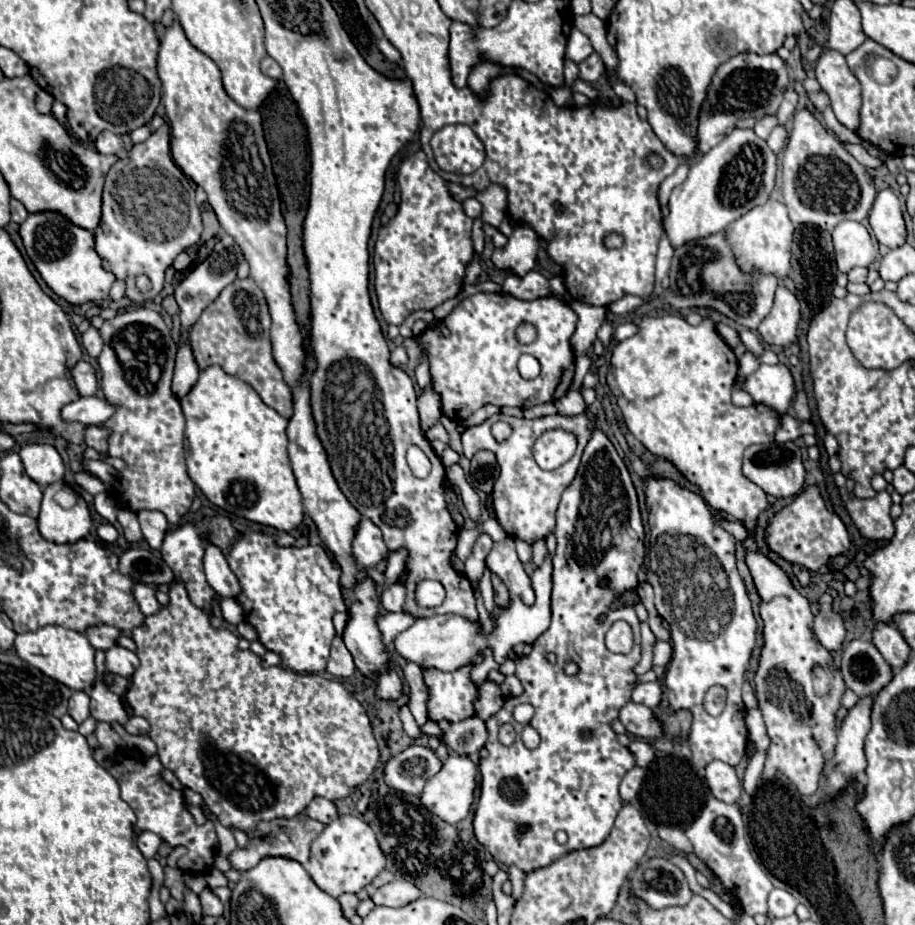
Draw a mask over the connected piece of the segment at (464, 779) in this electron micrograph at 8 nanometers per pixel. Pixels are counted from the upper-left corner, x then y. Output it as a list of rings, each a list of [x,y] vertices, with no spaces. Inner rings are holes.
[[[458,754],[448,756],[442,762],[440,772],[426,782],[420,802],[428,812],[436,814],[440,820],[444,820],[448,824],[456,824],[456,822],[464,820],[466,814],[470,812],[470,806],[474,800],[474,788],[476,788],[476,764],[468,756],[458,756]]]

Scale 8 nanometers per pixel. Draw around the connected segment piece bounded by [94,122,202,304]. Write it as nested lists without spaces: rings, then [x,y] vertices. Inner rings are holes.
[[[164,122],[158,130],[152,132],[152,136],[142,142],[140,146],[134,146],[132,152],[138,152],[138,164],[132,164],[132,158],[120,158],[108,172],[104,194],[102,194],[102,218],[96,228],[96,252],[102,256],[104,266],[120,280],[126,280],[126,296],[138,304],[146,300],[154,300],[154,296],[164,286],[164,272],[168,266],[172,266],[174,258],[184,252],[186,248],[194,246],[200,240],[202,234],[202,220],[200,220],[200,208],[194,202],[194,188],[190,186],[190,180],[184,176],[184,172],[176,166],[170,154],[170,126]],[[146,274],[152,282],[150,292],[140,292],[136,288],[136,276]]]

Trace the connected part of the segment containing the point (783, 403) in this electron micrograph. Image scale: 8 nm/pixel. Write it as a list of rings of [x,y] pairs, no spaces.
[[[760,364],[760,368],[746,378],[744,386],[752,394],[754,402],[766,404],[778,414],[784,414],[790,408],[796,394],[792,372],[784,364]]]

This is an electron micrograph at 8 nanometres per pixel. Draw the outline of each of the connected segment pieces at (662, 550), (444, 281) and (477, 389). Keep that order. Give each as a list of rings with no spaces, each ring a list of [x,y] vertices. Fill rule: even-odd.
[[[644,478],[644,492],[646,492],[646,506],[648,506],[648,524],[650,524],[650,576],[648,576],[648,582],[652,584],[654,592],[656,592],[656,598],[654,598],[654,606],[658,610],[658,614],[668,622],[670,626],[670,636],[672,636],[672,660],[666,668],[666,678],[664,678],[664,684],[666,684],[666,696],[668,696],[668,708],[672,712],[676,710],[690,710],[694,720],[692,720],[692,732],[690,732],[690,750],[692,750],[692,758],[694,758],[694,766],[700,766],[704,768],[706,764],[710,764],[712,760],[722,760],[730,766],[736,766],[744,754],[746,754],[746,744],[748,744],[748,728],[746,728],[746,722],[744,722],[744,716],[746,716],[746,706],[742,702],[742,684],[744,684],[744,672],[746,672],[746,666],[748,666],[748,660],[754,652],[754,646],[756,646],[756,632],[758,632],[758,624],[756,624],[756,618],[752,614],[752,606],[750,606],[750,598],[746,594],[746,588],[744,588],[744,582],[736,570],[736,540],[730,532],[726,532],[722,526],[716,524],[714,516],[712,516],[712,510],[710,506],[704,502],[704,498],[688,488],[682,488],[680,484],[676,484],[674,480],[666,480],[666,478]],[[714,684],[722,684],[726,690],[728,690],[728,700],[726,700],[726,708],[724,712],[718,716],[718,718],[712,718],[706,714],[706,710],[702,708],[702,698],[704,698],[704,692],[714,686]]]
[[[422,150],[402,162],[398,184],[402,192],[398,212],[386,226],[380,226],[374,244],[378,306],[384,320],[396,326],[416,310],[434,310],[434,306],[454,298],[462,288],[466,266],[474,254],[472,218],[450,196],[448,182],[428,166]]]
[[[480,292],[462,300],[446,318],[438,320],[438,326],[426,328],[420,336],[406,338],[402,348],[408,352],[410,370],[416,370],[426,354],[432,386],[440,394],[442,414],[454,422],[462,422],[486,402],[496,406],[530,408],[562,398],[568,392],[574,376],[574,352],[570,346],[570,336],[576,330],[576,320],[578,316],[574,310],[554,296],[518,300],[504,292]],[[522,322],[530,322],[538,330],[538,340],[526,346],[516,340],[516,328]],[[440,326],[446,326],[448,334],[442,334]],[[524,352],[536,356],[542,366],[534,380],[524,380],[518,374],[516,362]]]

